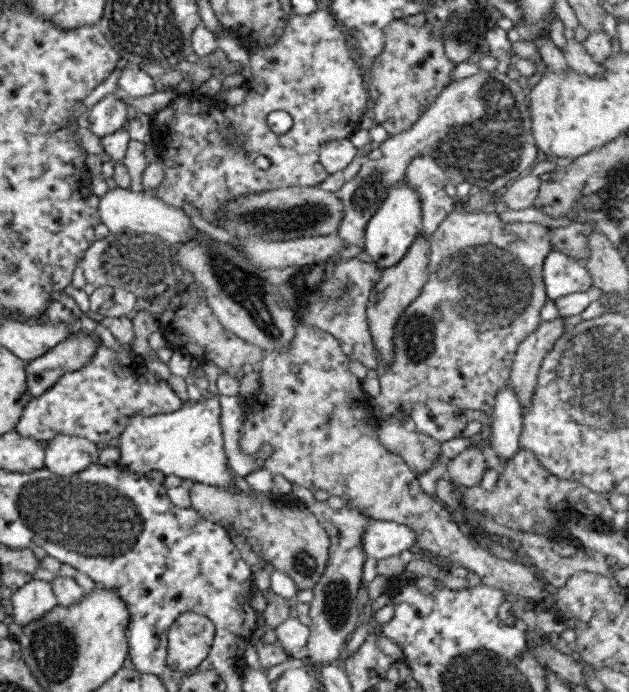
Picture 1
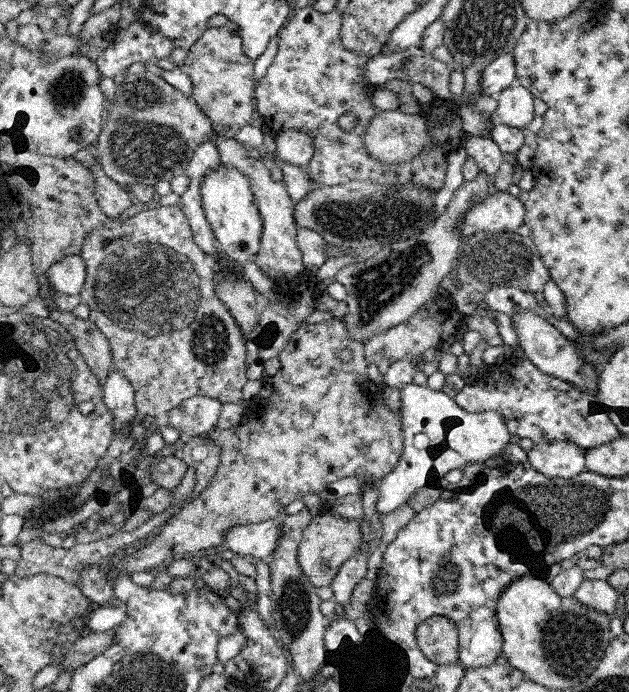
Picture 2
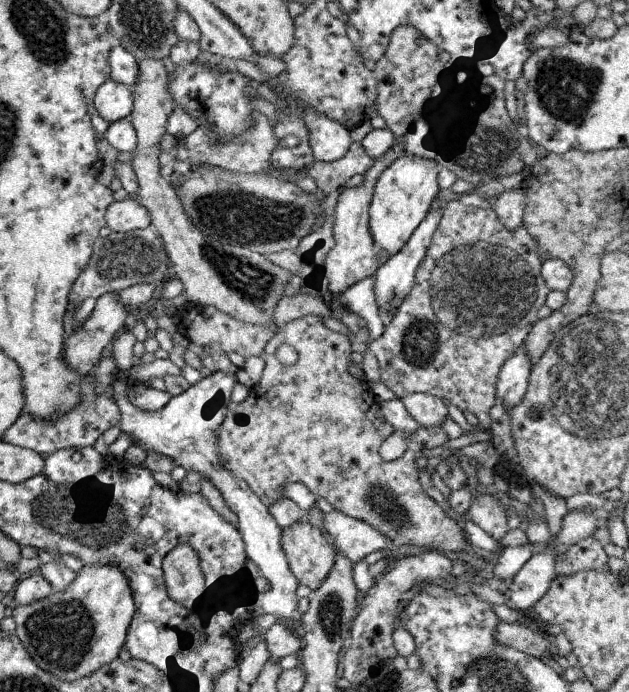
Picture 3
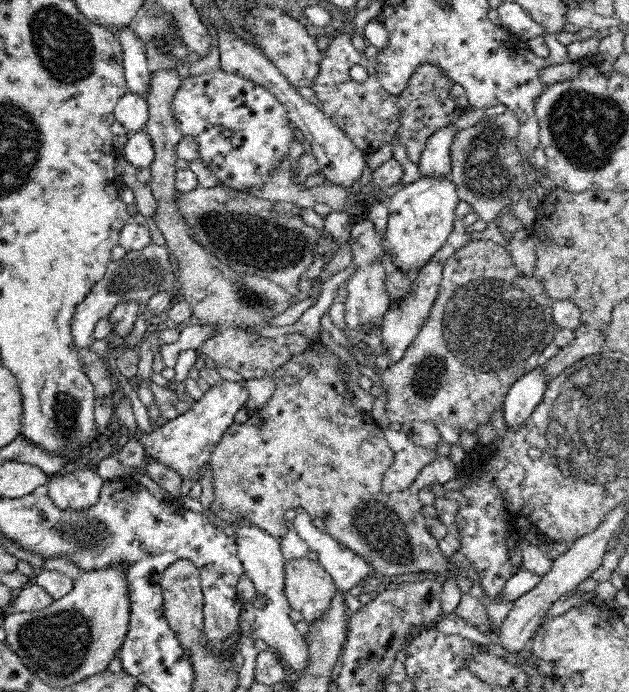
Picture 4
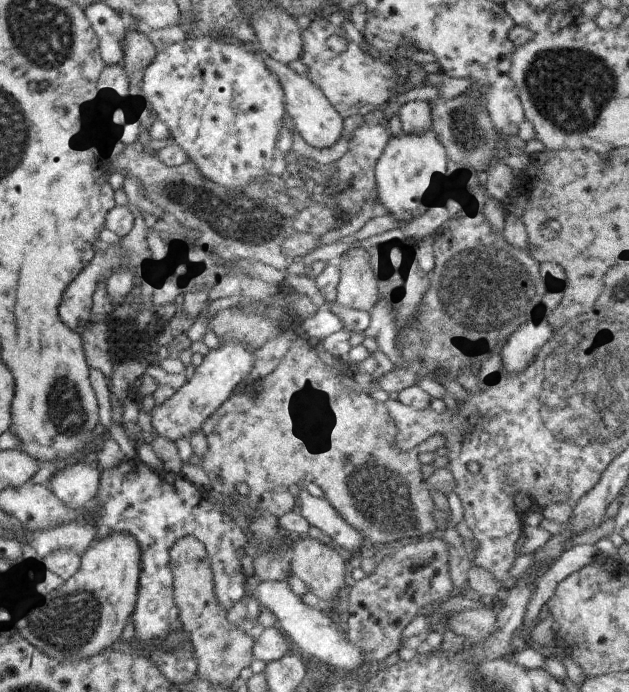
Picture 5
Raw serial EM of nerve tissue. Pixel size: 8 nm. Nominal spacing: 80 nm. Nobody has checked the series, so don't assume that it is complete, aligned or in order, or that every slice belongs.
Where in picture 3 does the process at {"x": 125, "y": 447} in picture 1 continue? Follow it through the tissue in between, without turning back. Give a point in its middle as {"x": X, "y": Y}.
{"x": 186, "y": 429}

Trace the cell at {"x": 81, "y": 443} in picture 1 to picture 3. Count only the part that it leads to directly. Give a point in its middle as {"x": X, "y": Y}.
{"x": 70, "y": 466}

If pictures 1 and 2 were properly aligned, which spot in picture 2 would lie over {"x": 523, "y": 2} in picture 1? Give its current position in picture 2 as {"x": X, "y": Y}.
{"x": 105, "y": 2}

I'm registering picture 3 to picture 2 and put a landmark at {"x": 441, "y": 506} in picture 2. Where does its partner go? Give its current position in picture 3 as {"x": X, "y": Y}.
{"x": 187, "y": 506}

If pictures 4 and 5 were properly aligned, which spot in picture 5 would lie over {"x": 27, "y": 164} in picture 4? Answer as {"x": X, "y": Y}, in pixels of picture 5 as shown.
{"x": 11, "y": 150}

